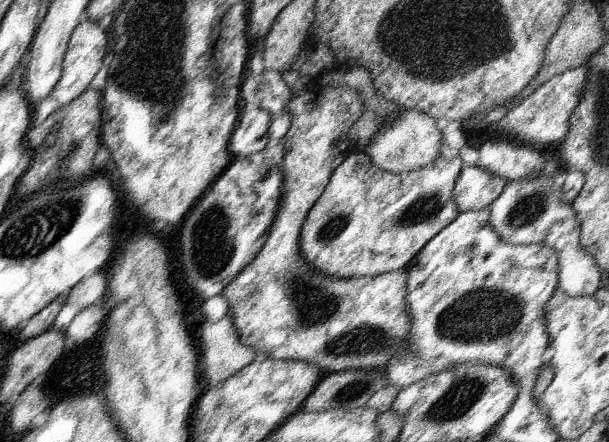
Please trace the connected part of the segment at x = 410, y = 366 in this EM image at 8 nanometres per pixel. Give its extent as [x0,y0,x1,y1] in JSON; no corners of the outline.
[384,208,557,405]

